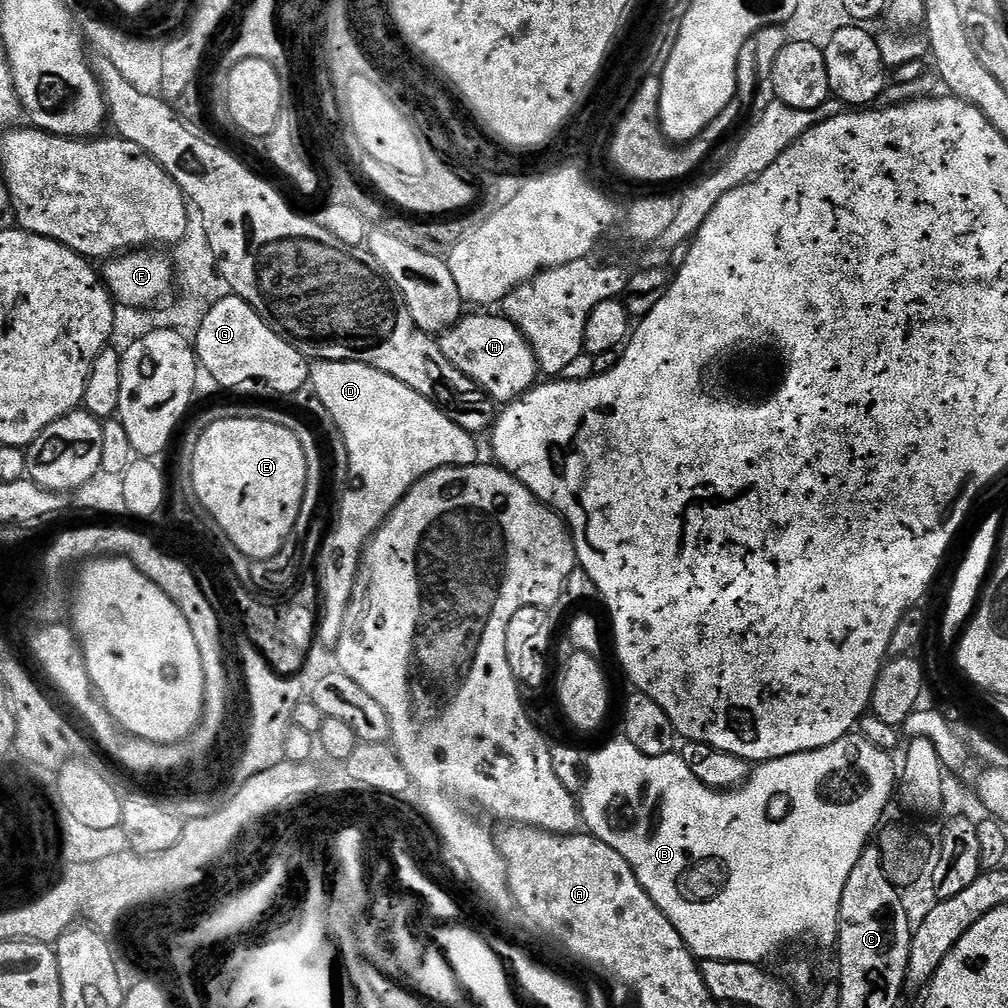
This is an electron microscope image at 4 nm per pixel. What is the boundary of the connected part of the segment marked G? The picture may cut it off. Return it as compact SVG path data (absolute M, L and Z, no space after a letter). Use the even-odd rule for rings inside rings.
M226 295L216 304L211 305L208 313L200 320L194 332L194 347L196 358L201 369L208 371L208 376L220 388L244 388L247 384L261 384L268 392L276 396L292 396L300 387L310 380L310 361L297 348L290 346L270 326L266 326L241 296Z

